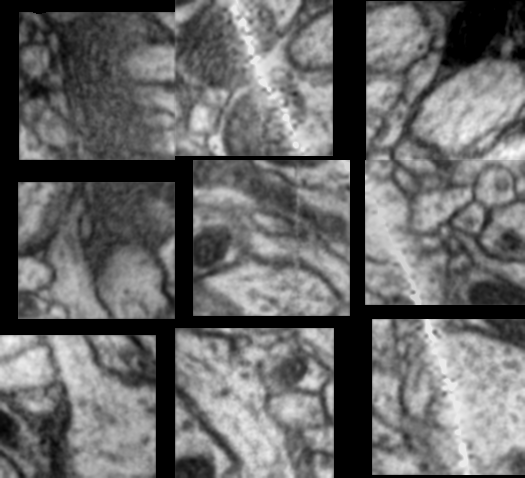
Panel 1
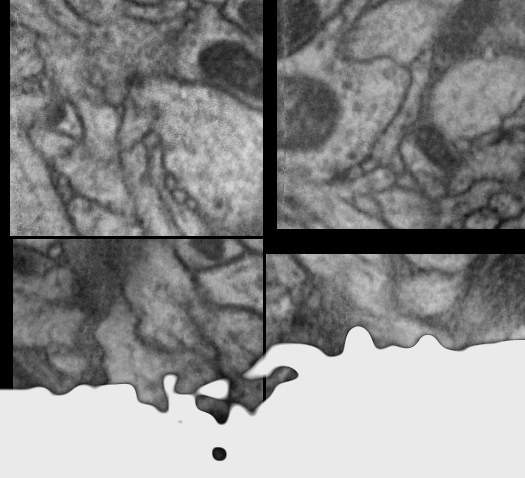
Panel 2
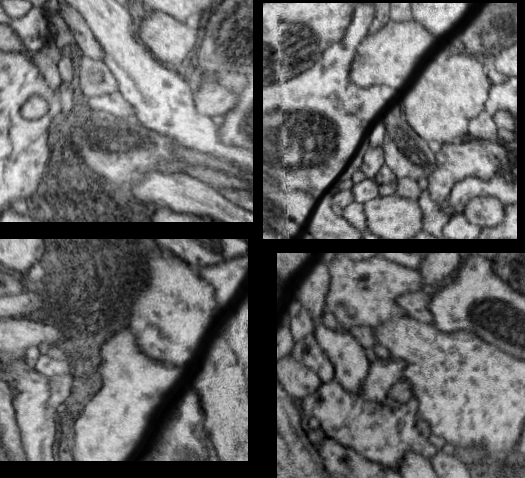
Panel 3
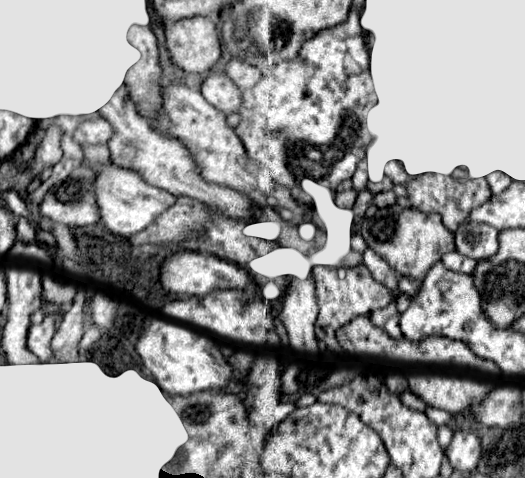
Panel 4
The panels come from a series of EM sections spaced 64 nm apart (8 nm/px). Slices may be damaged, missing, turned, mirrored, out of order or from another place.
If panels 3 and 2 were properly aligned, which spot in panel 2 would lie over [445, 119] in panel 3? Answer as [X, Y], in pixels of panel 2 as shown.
[478, 115]

